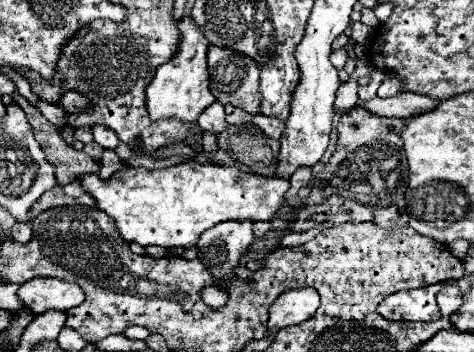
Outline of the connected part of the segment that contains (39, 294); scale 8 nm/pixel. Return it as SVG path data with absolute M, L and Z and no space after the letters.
M33 278L23 282L17 296L33 314L43 314L47 310L67 312L85 300L79 284L63 282L59 278Z

